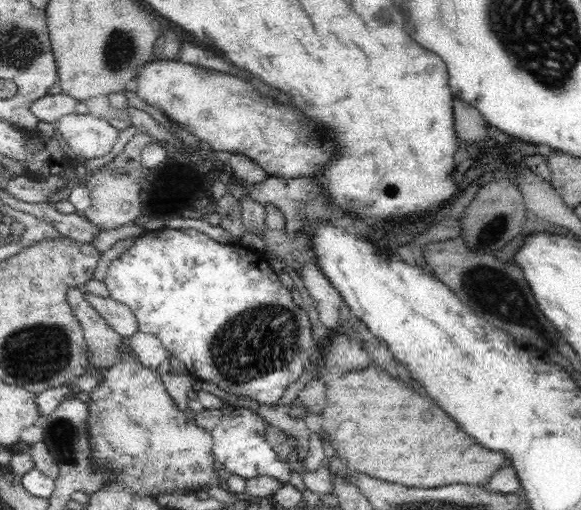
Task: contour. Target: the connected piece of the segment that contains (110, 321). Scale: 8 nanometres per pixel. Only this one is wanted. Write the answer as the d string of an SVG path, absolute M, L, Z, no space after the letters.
M93 293L83 294L87 301L91 302L97 314L101 315L107 325L115 330L122 338L131 337L138 331L138 322L133 311L123 303L111 299L111 297L100 297Z

